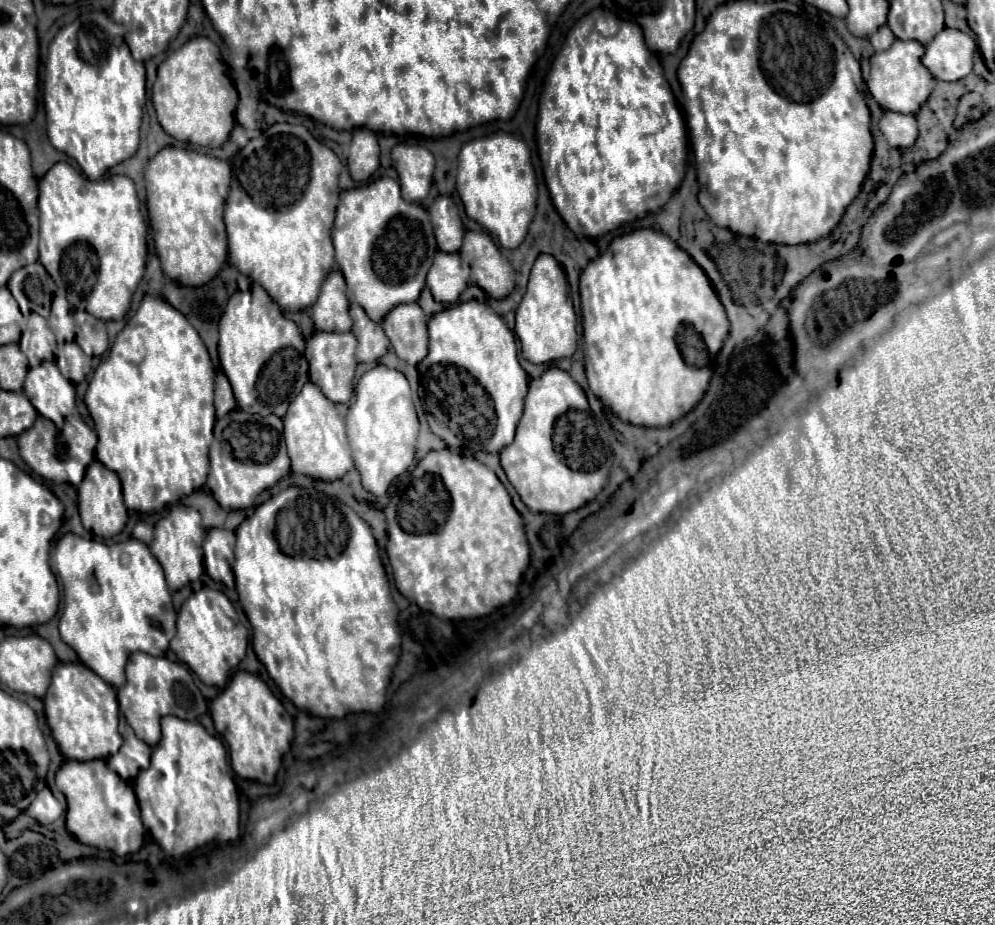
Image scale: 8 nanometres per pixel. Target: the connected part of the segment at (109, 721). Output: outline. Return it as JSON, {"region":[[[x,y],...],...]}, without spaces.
{"region":[[[82,662],[58,664],[52,672],[52,682],[44,698],[46,720],[52,736],[68,760],[96,760],[108,758],[122,746],[122,736],[118,732],[118,700],[116,690],[108,686],[100,676],[96,676]]]}

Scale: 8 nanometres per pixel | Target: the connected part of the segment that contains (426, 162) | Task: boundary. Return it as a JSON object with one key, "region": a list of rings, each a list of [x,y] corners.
{"region":[[[396,144],[392,148],[392,162],[404,200],[420,202],[426,198],[434,174],[434,156],[424,146]]]}

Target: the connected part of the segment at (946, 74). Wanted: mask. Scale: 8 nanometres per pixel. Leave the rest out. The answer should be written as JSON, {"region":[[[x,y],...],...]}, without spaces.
{"region":[[[944,28],[940,36],[934,36],[934,40],[926,44],[922,64],[936,80],[954,82],[972,72],[974,50],[976,42],[972,36],[954,28]]]}

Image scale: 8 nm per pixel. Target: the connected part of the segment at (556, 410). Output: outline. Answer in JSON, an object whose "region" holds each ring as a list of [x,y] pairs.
{"region":[[[550,368],[538,380],[530,380],[516,438],[500,452],[500,464],[532,512],[568,514],[596,498],[604,488],[610,460],[596,436],[586,394],[568,372]]]}

